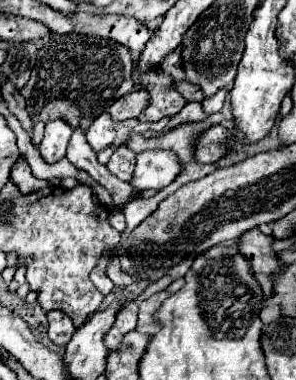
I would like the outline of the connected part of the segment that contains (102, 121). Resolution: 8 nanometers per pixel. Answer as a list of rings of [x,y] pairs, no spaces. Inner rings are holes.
[[[103,112],[91,122],[91,126],[87,128],[87,140],[95,152],[107,148],[115,140],[115,128],[109,112]]]

